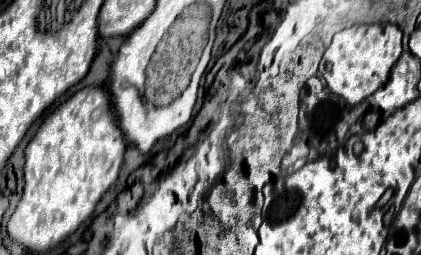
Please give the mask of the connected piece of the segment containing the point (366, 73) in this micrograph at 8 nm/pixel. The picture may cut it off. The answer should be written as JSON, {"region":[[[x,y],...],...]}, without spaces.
{"region":[[[394,24],[350,26],[334,36],[332,44],[328,46],[320,62],[320,76],[326,80],[328,88],[334,94],[342,96],[350,106],[356,106],[388,82],[390,70],[400,58],[400,52],[402,32],[398,30],[398,26]]]}

